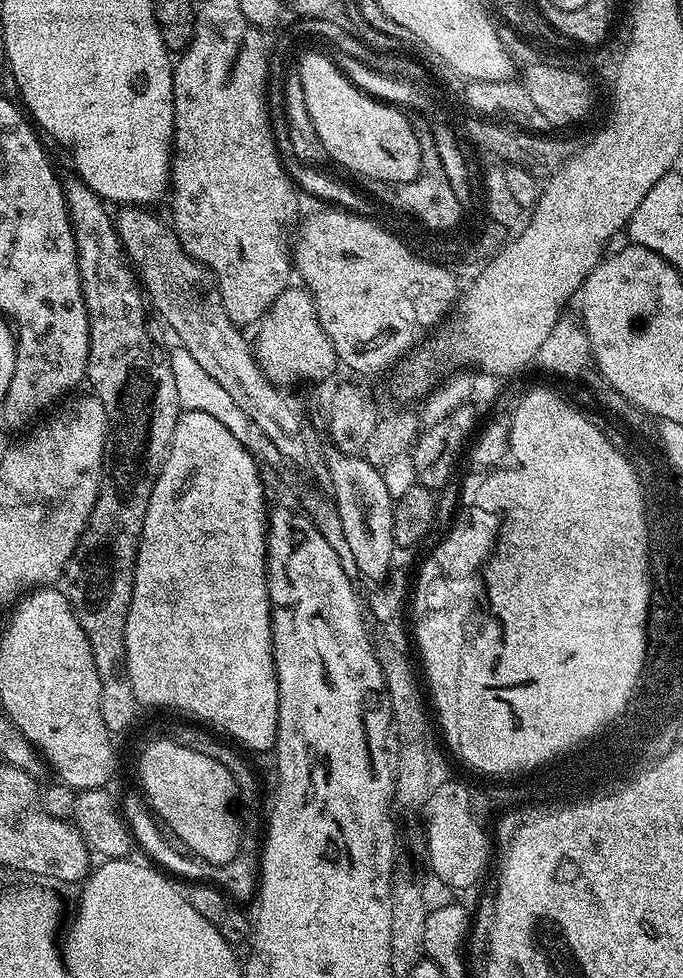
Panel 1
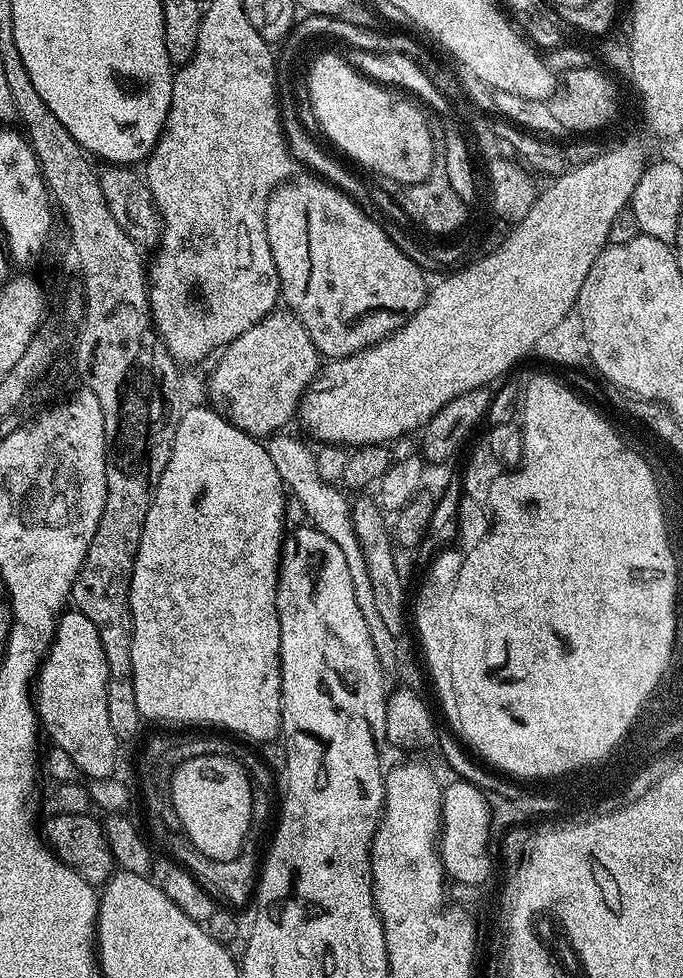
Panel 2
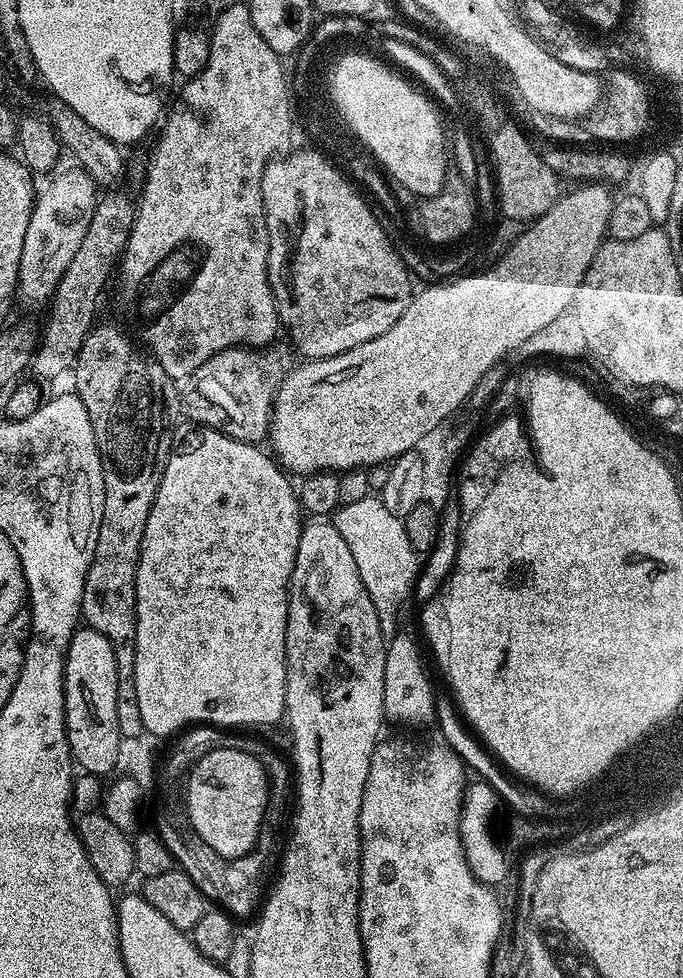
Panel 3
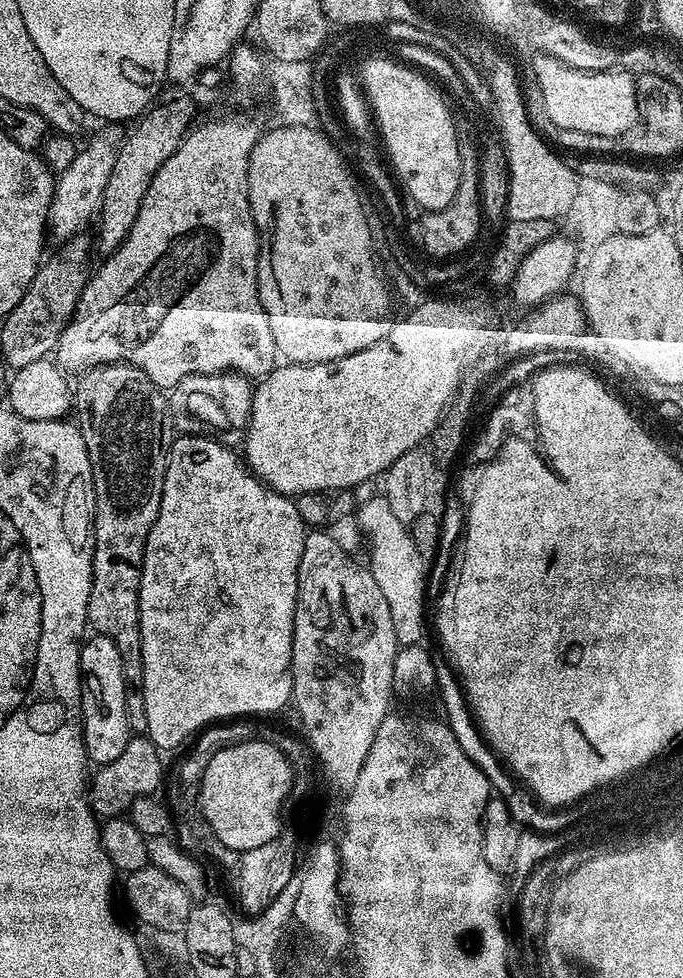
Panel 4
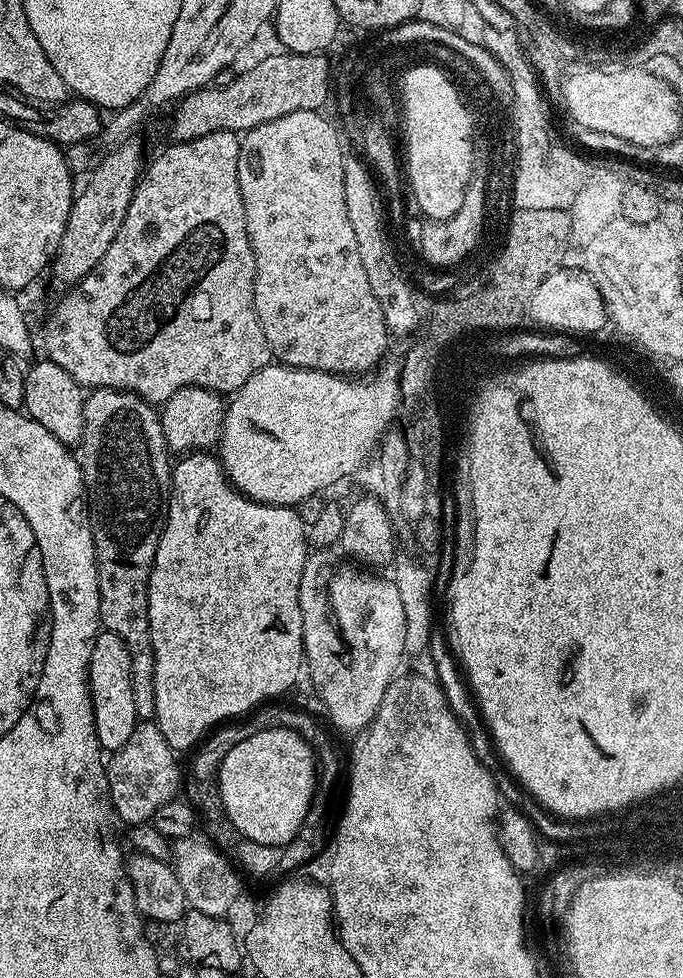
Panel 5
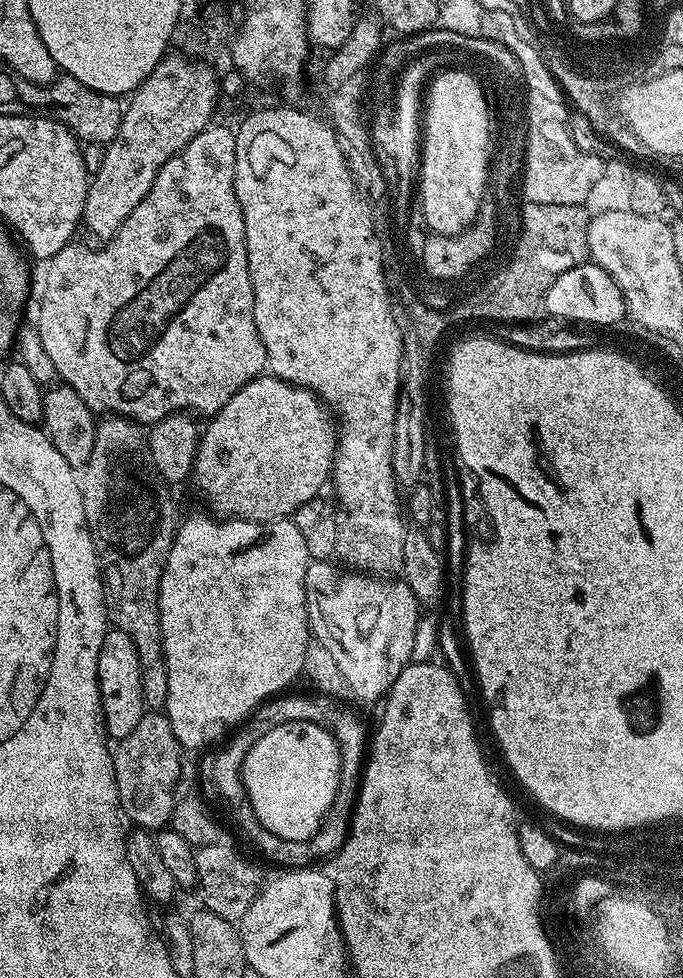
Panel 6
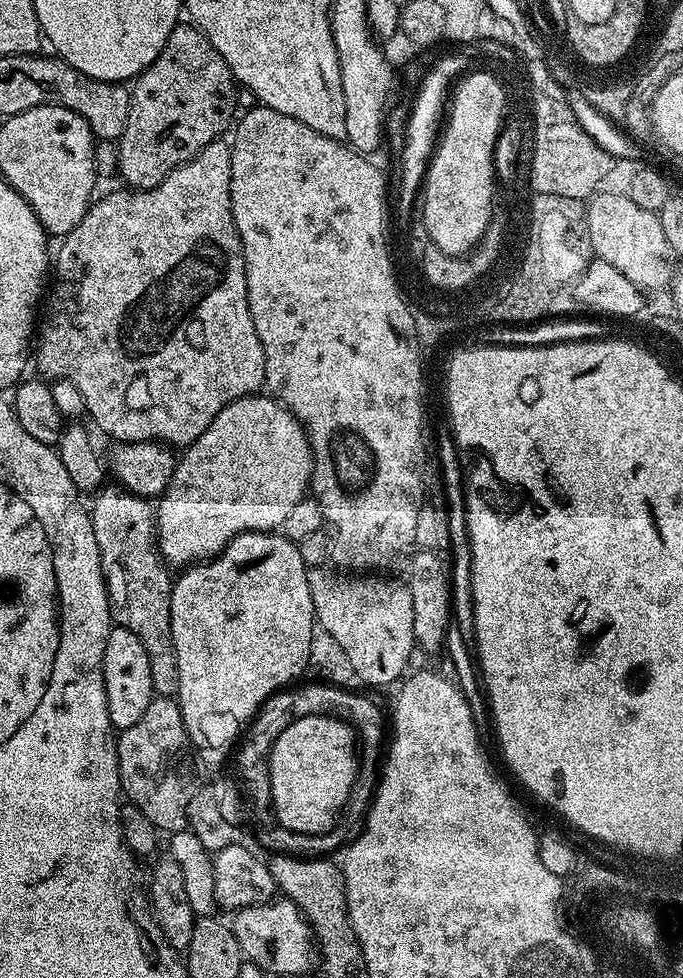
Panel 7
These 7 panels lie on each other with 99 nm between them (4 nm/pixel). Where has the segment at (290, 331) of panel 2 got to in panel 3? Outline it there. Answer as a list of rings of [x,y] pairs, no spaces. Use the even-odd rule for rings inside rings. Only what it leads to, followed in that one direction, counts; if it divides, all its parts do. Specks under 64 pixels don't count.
[[[268,346],[263,350],[254,348],[227,348],[218,354],[214,354],[194,374],[190,374],[183,381],[182,387],[178,392],[178,404],[184,407],[184,412],[189,416],[193,425],[201,428],[212,428],[215,432],[226,434],[238,442],[247,444],[263,445],[268,440],[268,428],[272,425],[272,403],[276,400],[276,392],[280,388],[284,377],[290,371],[288,364],[287,347],[276,348]]]

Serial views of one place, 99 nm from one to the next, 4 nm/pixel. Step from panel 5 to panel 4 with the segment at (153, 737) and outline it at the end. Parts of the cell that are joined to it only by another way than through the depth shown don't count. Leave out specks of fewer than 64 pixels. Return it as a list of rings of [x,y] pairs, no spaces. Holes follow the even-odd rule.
[[[136,734],[129,739],[126,750],[114,762],[99,765],[90,780],[90,803],[100,818],[116,818],[127,813],[133,802],[143,796],[159,793],[164,780],[164,764],[160,761],[161,749],[147,735]]]

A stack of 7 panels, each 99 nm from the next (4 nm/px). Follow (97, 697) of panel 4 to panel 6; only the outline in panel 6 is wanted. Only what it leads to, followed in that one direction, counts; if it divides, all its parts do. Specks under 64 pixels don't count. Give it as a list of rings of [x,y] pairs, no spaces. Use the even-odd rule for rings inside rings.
[[[112,628],[106,634],[102,650],[98,650],[98,690],[104,711],[104,731],[113,741],[124,740],[126,734],[131,734],[134,726],[142,722],[146,709],[142,698],[142,670],[138,662],[138,650],[134,650],[130,634],[117,628]]]

